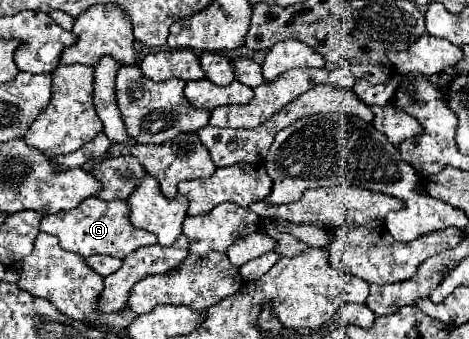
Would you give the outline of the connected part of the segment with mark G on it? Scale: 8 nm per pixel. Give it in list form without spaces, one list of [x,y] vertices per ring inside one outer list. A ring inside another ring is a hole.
[[[90,198],[84,200],[78,208],[68,210],[68,212],[58,212],[54,216],[44,216],[40,230],[46,234],[52,234],[60,240],[60,246],[68,252],[76,252],[84,258],[92,254],[104,254],[104,256],[116,256],[116,258],[126,258],[130,252],[134,252],[140,246],[150,246],[156,244],[156,236],[138,230],[130,222],[130,206],[124,200],[100,200],[100,198]]]

